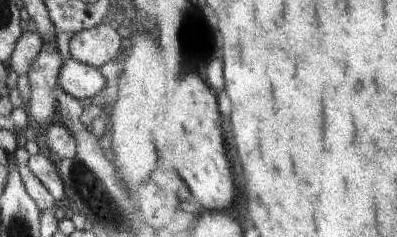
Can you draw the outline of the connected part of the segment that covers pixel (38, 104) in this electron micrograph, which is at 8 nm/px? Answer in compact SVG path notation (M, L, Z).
M44 42L40 53L38 53L30 69L27 71L30 83L30 99L25 110L30 119L39 123L42 130L50 124L52 115L56 115L58 111L57 100L53 95L53 91L54 87L56 87L59 69L62 67L62 64L57 44L54 42Z

